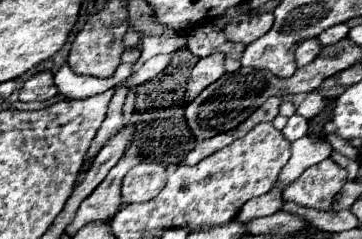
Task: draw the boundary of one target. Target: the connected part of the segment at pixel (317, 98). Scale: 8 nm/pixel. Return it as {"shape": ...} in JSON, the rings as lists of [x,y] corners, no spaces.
{"shape":[[[310,92],[304,100],[302,100],[302,104],[298,106],[298,114],[300,116],[304,116],[304,118],[314,118],[314,116],[318,116],[324,108],[326,108],[326,104],[328,104],[330,100],[328,98],[324,98],[324,96],[320,96],[318,92]]]}

